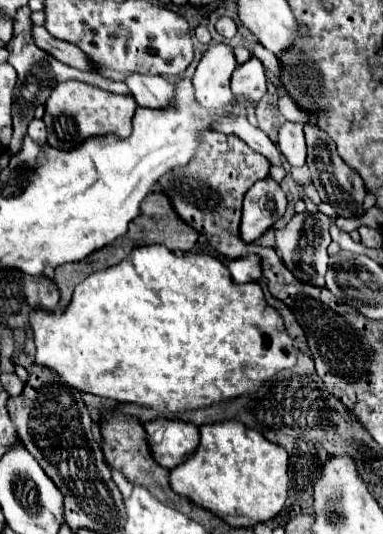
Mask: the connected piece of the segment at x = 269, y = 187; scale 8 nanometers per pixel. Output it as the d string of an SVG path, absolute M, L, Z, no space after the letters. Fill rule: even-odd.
M263 178L251 186L243 200L241 236L245 242L255 242L267 232L287 210L287 198L281 186L271 178Z

